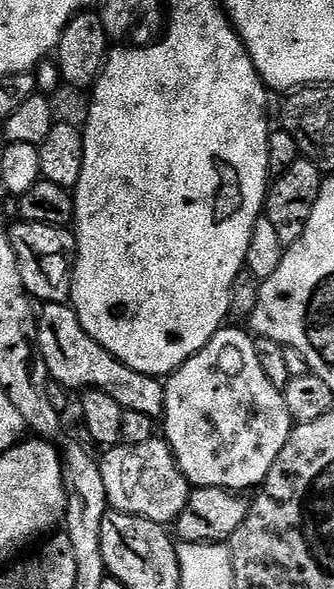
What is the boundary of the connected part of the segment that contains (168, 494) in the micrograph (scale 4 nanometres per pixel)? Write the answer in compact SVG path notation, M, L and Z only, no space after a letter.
M153 438L141 444L121 443L107 449L103 455L100 469L111 511L141 516L165 526L175 525L176 519L188 505L190 485L167 440Z

